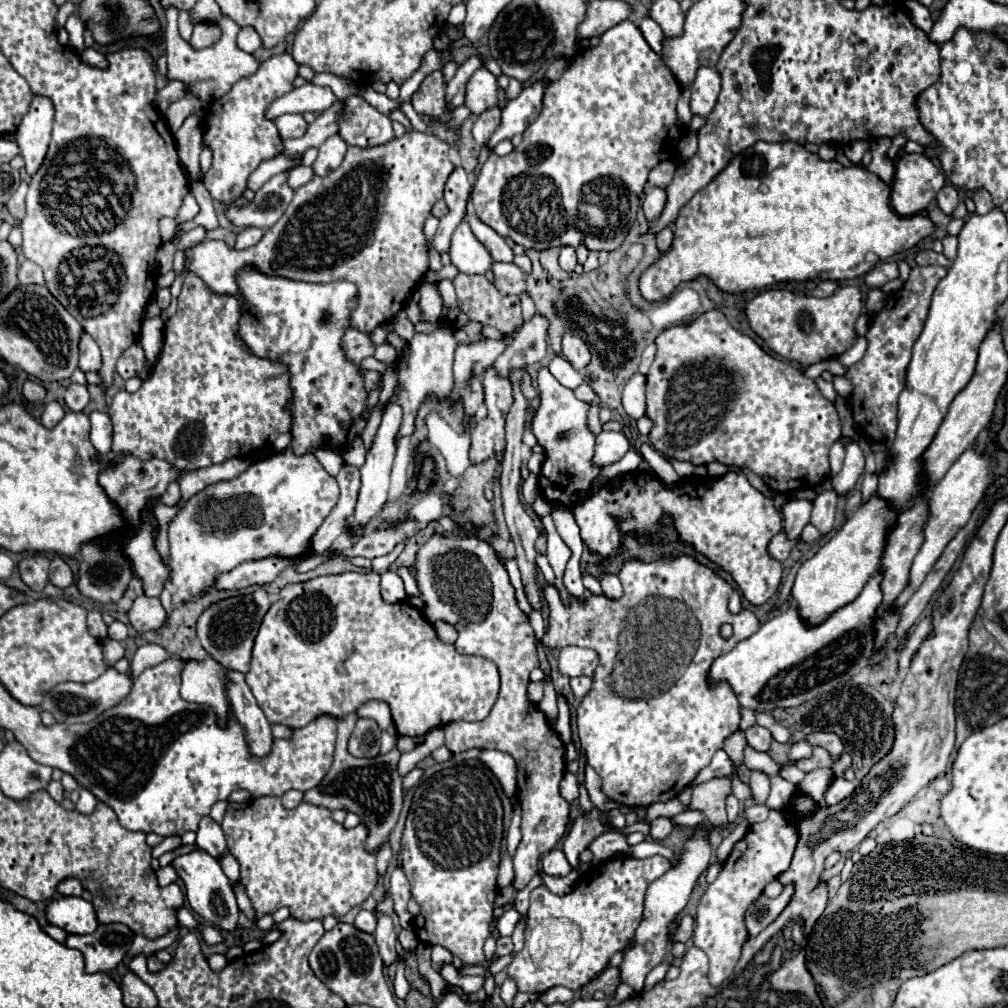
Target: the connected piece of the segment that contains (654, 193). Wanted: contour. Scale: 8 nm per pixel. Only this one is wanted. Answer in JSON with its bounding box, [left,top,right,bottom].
[643,188,667,222]

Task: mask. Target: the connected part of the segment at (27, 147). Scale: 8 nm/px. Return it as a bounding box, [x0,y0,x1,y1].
[15,94,55,174]

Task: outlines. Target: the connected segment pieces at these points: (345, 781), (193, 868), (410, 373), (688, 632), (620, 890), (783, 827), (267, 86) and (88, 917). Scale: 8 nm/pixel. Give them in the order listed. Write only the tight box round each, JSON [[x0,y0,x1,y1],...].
[[305,714,403,852],[171,848,239,930],[391,322,483,438],[543,556,759,808],[509,856,671,994],[693,810,797,986],[203,54,297,206],[45,896,99,934]]

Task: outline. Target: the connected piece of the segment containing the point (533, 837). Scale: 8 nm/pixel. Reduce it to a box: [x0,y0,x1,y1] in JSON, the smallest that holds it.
[417,534,569,890]

